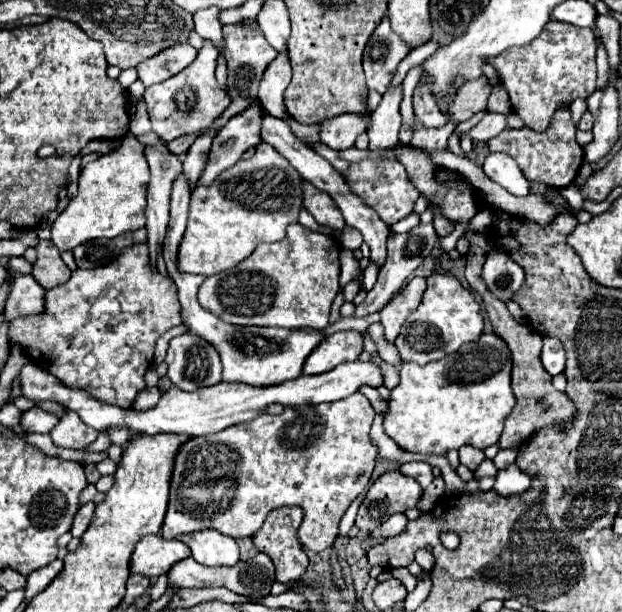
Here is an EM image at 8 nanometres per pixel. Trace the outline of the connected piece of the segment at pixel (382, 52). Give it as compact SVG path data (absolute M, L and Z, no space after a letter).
M384 16L364 50L364 72L368 88L384 94L396 74L398 64L406 58L408 52L408 44L392 32L390 20Z

